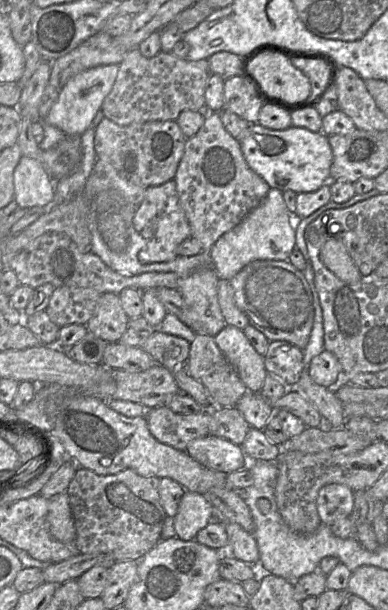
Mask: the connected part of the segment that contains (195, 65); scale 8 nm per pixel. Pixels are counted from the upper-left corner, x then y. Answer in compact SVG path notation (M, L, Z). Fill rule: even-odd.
M134 48L119 64L115 83L104 99L101 110L104 118L120 126L176 120L184 110L204 111L205 90L211 74L207 59L188 61L176 57L172 52L163 51L146 58Z

